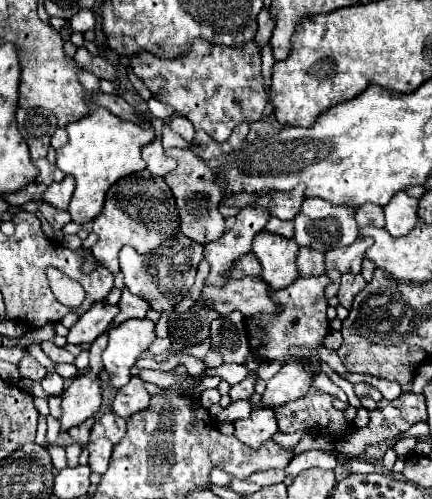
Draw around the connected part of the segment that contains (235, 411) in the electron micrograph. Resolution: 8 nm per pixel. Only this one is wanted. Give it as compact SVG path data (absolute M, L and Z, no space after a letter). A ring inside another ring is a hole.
M239 400L239 402L231 402L227 408L209 408L211 416L217 422L235 422L239 418L247 418L251 414L251 402L249 400Z

